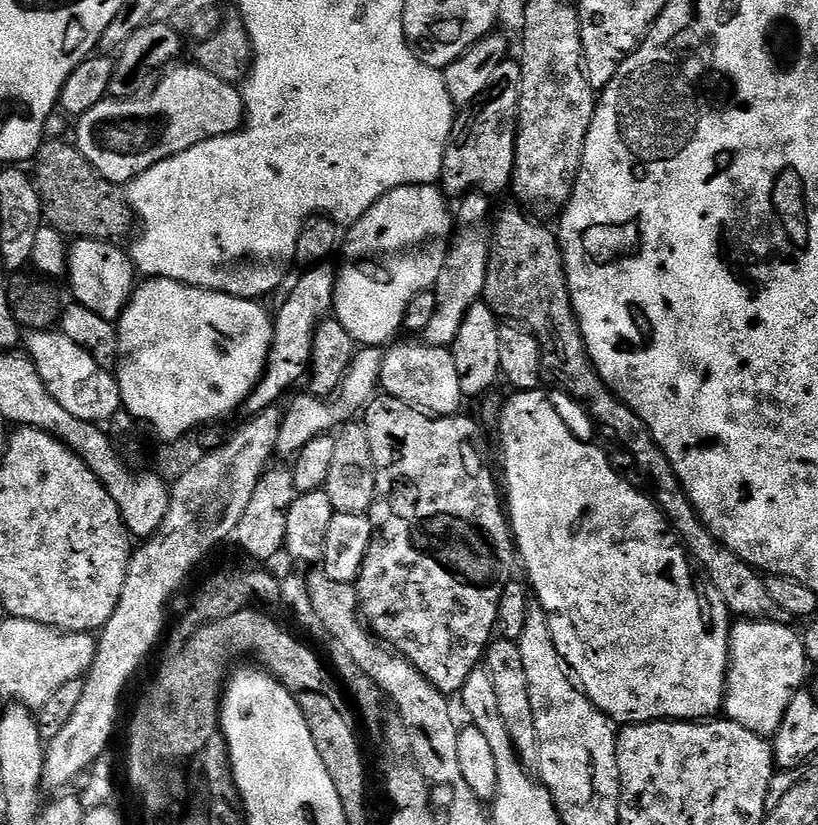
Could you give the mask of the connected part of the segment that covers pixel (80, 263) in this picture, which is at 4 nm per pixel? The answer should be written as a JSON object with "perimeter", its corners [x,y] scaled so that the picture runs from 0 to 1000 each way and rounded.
{"perimeter":[[[134,291],[87,292],[81,305],[83,327],[81,338],[88,348],[87,362],[94,368],[105,371],[105,376],[115,376],[120,385],[145,389],[152,372],[161,364],[161,356],[169,344],[169,331],[155,304],[147,302],[145,295]]]}

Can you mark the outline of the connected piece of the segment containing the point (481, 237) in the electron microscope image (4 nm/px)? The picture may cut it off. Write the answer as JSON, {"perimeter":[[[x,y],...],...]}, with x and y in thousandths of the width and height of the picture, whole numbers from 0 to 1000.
{"perimeter":[[[575,233],[571,238],[561,239],[559,247],[562,248],[556,248],[555,252],[553,293],[531,350],[535,361],[535,376],[531,376],[531,385],[521,394],[516,405],[517,416],[532,422],[551,423],[570,381],[582,368],[588,367],[594,347],[597,309],[601,302],[599,268],[604,262],[603,244],[589,233]]]}

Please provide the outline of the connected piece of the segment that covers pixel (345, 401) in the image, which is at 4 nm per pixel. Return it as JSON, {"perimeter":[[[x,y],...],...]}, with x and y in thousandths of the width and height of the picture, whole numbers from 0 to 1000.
{"perimeter":[[[441,421],[430,436],[428,448],[410,480],[400,485],[390,480],[370,478],[372,480],[364,481],[353,495],[348,493],[346,496],[347,509],[340,521],[337,553],[342,555],[345,553],[361,554],[362,549],[369,545],[369,541],[374,541],[374,536],[414,520],[434,505],[430,503],[435,498],[436,503],[441,497],[449,495],[465,470],[465,450],[467,448],[468,438],[469,427],[463,421]]]}

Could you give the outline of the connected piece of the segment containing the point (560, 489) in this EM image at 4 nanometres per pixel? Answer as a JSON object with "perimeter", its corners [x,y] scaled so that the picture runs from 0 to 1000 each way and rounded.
{"perimeter":[[[656,473],[654,475],[627,474],[625,479],[626,481],[617,487],[616,496],[611,499],[611,524],[616,527],[616,582],[614,577],[614,587],[619,593],[619,624],[623,632],[631,668],[634,678],[638,680],[638,688],[641,684],[642,691],[645,692],[647,704],[644,703],[644,707],[648,709],[654,726],[655,722],[660,726],[656,727],[659,736],[664,737],[665,741],[670,743],[672,768],[677,773],[677,783],[682,783],[682,793],[687,793],[687,798],[699,810],[699,815],[704,819],[709,833],[713,834],[715,841],[719,842],[724,855],[754,879],[767,880],[769,878],[793,878],[796,873],[844,873],[847,875],[859,875],[867,870],[874,869],[885,857],[885,832],[890,827],[890,773],[892,770],[892,743],[890,741],[890,736],[884,732],[880,726],[870,725],[870,728],[868,728],[861,737],[861,722],[853,714],[851,714],[851,708],[846,704],[847,685],[844,682],[844,675],[841,670],[836,668],[831,656],[828,655],[826,647],[822,644],[817,632],[813,630],[812,622],[802,615],[801,605],[792,599],[786,601],[786,599],[782,598],[770,583],[762,582],[762,579],[758,578],[751,568],[748,568],[748,562],[743,559],[742,550],[738,549],[731,539],[718,538],[716,535],[708,533],[708,531],[699,525],[698,516],[694,515],[687,505],[685,505],[683,497],[675,491],[674,482],[665,476],[665,473]]]}

